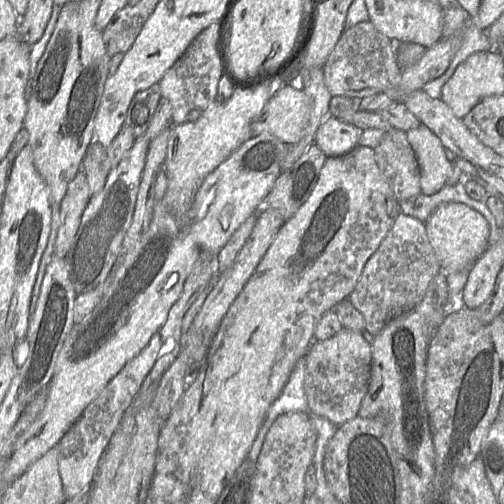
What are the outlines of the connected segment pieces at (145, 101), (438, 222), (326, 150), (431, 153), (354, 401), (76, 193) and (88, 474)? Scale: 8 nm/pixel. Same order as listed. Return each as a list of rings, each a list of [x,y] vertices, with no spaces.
[[[155,83],[137,92],[130,102],[123,124],[136,139],[148,130],[161,97],[160,85]]]
[[[461,203],[441,204],[425,222],[429,243],[446,274],[470,270],[489,247],[489,225],[476,210]]]
[[[328,116],[319,126],[314,144],[327,157],[343,156],[358,146],[362,133],[361,128]]]
[[[422,124],[406,133],[420,168],[421,193],[427,196],[438,193],[446,185],[452,169],[445,155],[445,147]]]
[[[343,328],[336,335],[327,340],[320,341],[315,339],[310,345],[310,348],[307,352],[306,373],[305,373],[305,394],[310,409],[318,416],[321,416],[329,420],[335,425],[342,425],[347,421],[353,419],[358,415],[361,403],[367,393],[370,382],[371,369],[372,369],[372,345],[364,338],[363,332],[352,331],[350,329]]]
[[[80,170],[69,183],[60,204],[60,223],[55,240],[54,255],[65,258],[78,231],[82,214],[90,200],[87,177]]]
[[[157,332],[152,336],[146,347],[109,381],[56,445],[58,448],[59,473],[66,500],[89,493],[100,459],[122,416],[157,361],[161,346],[161,336]]]

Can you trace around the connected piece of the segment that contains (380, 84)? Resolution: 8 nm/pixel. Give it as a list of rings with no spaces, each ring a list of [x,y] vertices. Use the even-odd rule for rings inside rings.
[[[370,21],[360,22],[353,27],[345,28],[339,41],[337,42],[336,46],[334,47],[333,51],[331,52],[326,63],[323,66],[324,83],[328,89],[328,91],[330,92],[330,94],[332,96],[347,96],[347,97],[352,97],[352,98],[363,99],[363,98],[369,97],[371,95],[374,95],[378,92],[382,92],[384,90],[388,90],[388,89],[397,87],[397,85],[399,84],[399,82],[401,80],[402,69],[398,65],[398,62],[396,59],[396,43],[408,43],[408,42],[395,42],[395,41],[391,40],[387,36],[380,33]]]

